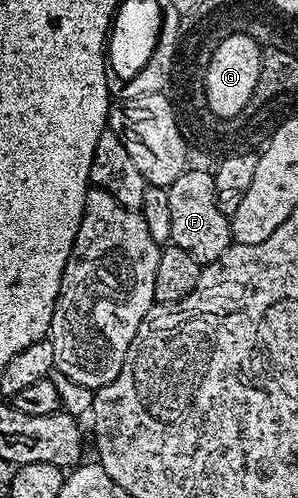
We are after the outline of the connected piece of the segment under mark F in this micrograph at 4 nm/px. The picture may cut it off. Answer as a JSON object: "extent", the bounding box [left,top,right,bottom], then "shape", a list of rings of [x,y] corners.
{"extent":[166,168,230,266],"shape":[[[193,168],[182,172],[180,178],[166,189],[172,209],[170,244],[192,254],[198,264],[205,266],[230,248],[230,217],[220,214],[220,206],[216,206],[213,175],[202,168]]]}

